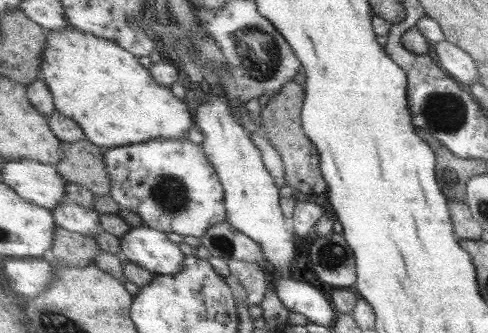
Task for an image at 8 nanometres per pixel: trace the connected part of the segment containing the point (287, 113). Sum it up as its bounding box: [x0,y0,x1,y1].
[261,81,328,196]

